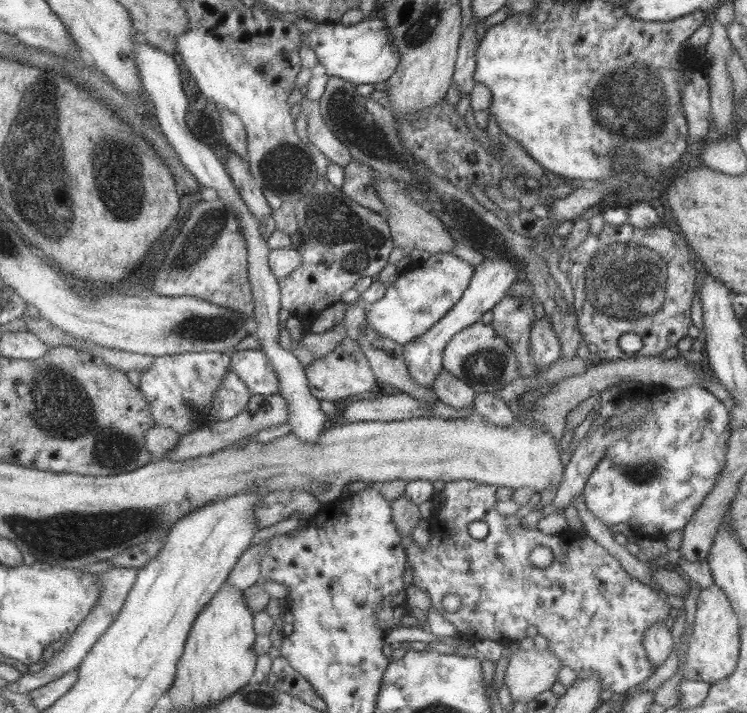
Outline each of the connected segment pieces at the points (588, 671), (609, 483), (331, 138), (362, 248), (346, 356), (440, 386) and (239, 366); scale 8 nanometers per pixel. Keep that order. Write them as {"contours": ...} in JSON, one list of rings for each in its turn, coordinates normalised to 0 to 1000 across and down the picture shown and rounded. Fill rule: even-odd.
{"contours":[[[[608,673],[586,683],[593,689],[593,711],[580,711],[577,718],[574,767],[565,771],[552,759],[544,770],[545,791],[553,802],[552,820],[572,832],[578,853],[606,875],[617,893],[631,899],[655,895],[667,902],[683,902],[703,893],[705,878],[716,878],[718,889],[732,896],[735,913],[746,920],[751,934],[768,940],[772,952],[794,945],[802,950],[809,976],[850,968],[850,962],[876,945],[880,934],[869,928],[858,896],[866,878],[889,871],[896,864],[897,853],[880,830],[843,809],[825,783],[783,749],[775,752],[771,746],[759,746],[732,750],[716,739],[701,739],[699,727],[687,719],[668,722],[663,715],[665,698],[660,680]],[[636,729],[647,729],[653,738],[653,748],[644,757],[633,756],[625,748],[625,735]],[[716,766],[738,771],[738,792],[719,797],[708,788],[708,774]],[[600,833],[617,840],[617,850],[608,858],[598,858],[590,851],[592,839]]],[[[863,540],[850,541],[838,547],[833,547],[830,560],[839,560],[847,567],[858,567],[861,571],[861,586],[842,603],[842,609],[831,617],[826,617],[818,623],[817,628],[813,628],[810,638],[799,648],[795,655],[794,663],[788,665],[788,670],[783,673],[783,682],[778,689],[778,697],[783,703],[783,711],[788,714],[788,718],[805,729],[810,738],[818,741],[822,735],[829,732],[841,732],[846,741],[849,749],[854,749],[858,753],[869,753],[871,756],[890,756],[890,752],[901,743],[912,743],[920,735],[920,731],[928,724],[928,719],[938,708],[938,703],[944,698],[944,694],[957,680],[965,658],[971,654],[971,637],[972,637],[972,617],[976,614],[977,604],[975,603],[975,583],[973,572],[967,567],[954,553],[950,553],[945,546],[936,541],[917,541],[912,546],[892,546],[889,541]],[[869,562],[874,564],[874,572],[869,578],[863,578],[863,571],[869,571]]],[[[400,142],[402,154],[411,161],[410,185],[412,196],[424,206],[424,210],[446,230],[462,233],[473,222],[470,215],[456,202],[456,198],[430,170],[426,142]]],[[[426,248],[419,262],[407,273],[394,279],[395,306],[406,344],[396,349],[403,356],[403,370],[382,390],[371,391],[373,400],[375,432],[383,435],[402,452],[415,454],[435,431],[455,424],[456,412],[486,387],[499,387],[517,372],[521,353],[526,348],[523,327],[513,304],[465,278],[455,262],[446,261],[434,248]]],[[[459,474],[456,481],[434,502],[420,504],[406,515],[415,553],[426,562],[443,562],[456,567],[463,557],[491,548],[503,548],[506,536],[501,533],[493,506],[483,495],[477,477]]],[[[596,519],[581,532],[576,547],[581,550],[588,564],[606,572],[633,569],[635,555],[639,553],[614,530],[601,526]]],[[[348,489],[323,491],[308,501],[308,519],[336,554],[371,551],[372,534],[357,499]]]]}

